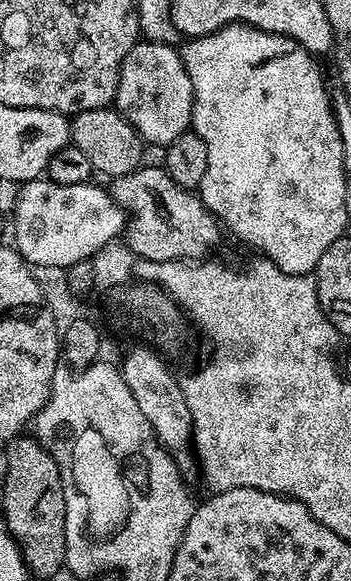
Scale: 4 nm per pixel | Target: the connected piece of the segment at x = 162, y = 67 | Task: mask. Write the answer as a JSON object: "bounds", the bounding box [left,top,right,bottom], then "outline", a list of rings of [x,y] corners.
{"bounds":[115,40,193,147],"outline":[[[138,40],[137,44],[127,51],[127,59],[121,64],[119,87],[115,109],[129,121],[142,142],[158,147],[170,145],[179,135],[190,132],[193,124],[193,88],[191,75],[187,75],[187,67],[183,63],[180,52],[172,44],[163,41]]]}

